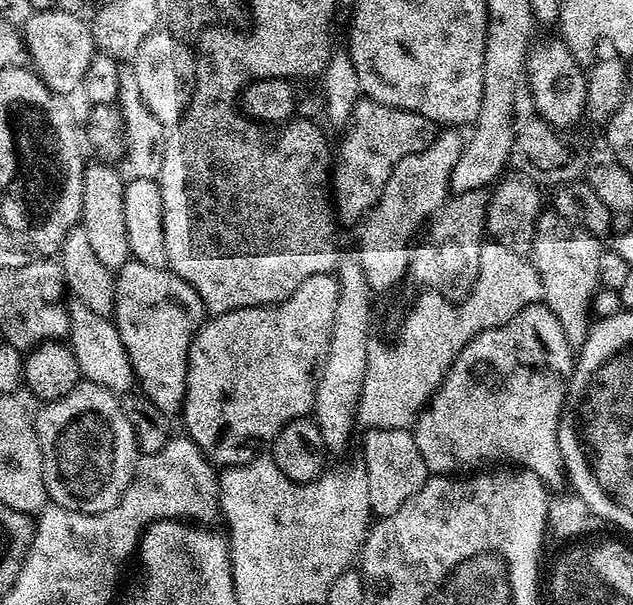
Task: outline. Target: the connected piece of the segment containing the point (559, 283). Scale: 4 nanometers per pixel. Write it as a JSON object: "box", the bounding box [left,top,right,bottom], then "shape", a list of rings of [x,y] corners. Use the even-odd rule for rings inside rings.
{"box":[531,211,603,347],"shape":[[[547,211],[542,214],[540,221],[537,223],[537,235],[532,243],[532,253],[535,251],[534,255],[531,255],[533,263],[537,267],[537,274],[541,280],[541,292],[543,294],[543,304],[555,315],[555,319],[559,319],[559,323],[563,327],[563,335],[569,340],[570,345],[574,347],[584,346],[591,334],[591,320],[589,321],[589,313],[591,317],[591,310],[595,305],[595,298],[599,292],[599,286],[601,285],[601,280],[599,279],[599,259],[601,258],[603,252],[602,242],[598,238],[594,237],[592,233],[588,233],[586,229],[581,228],[579,225],[572,224],[561,217],[560,214]]]}

